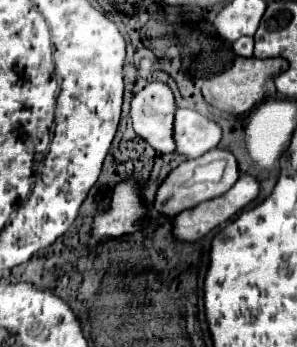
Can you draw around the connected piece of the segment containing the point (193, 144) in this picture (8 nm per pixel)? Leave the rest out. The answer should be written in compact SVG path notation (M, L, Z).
M176 109L174 141L176 153L194 159L214 149L222 139L222 129L208 117L192 109Z

